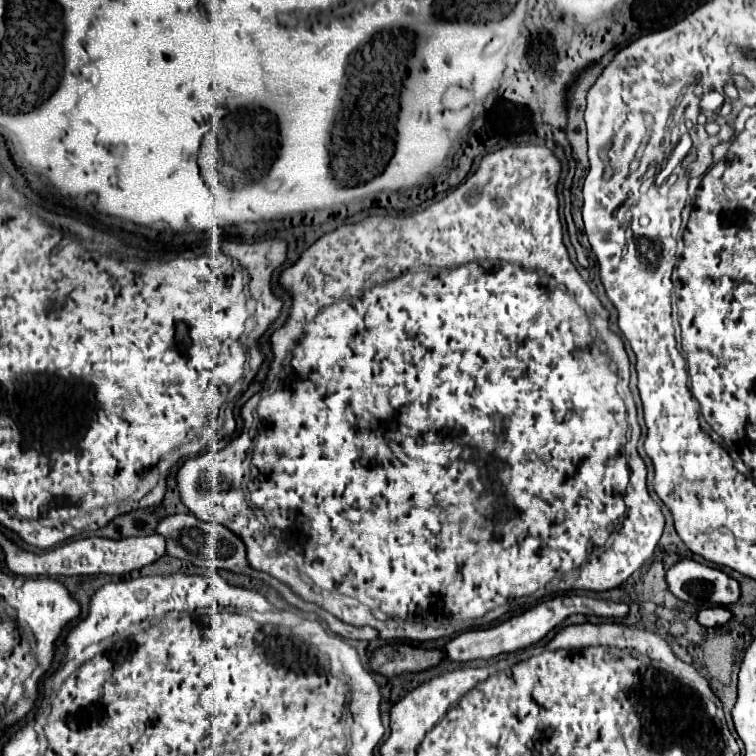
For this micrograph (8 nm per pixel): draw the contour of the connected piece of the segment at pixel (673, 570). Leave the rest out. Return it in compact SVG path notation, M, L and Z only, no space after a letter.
M680 559L674 563L666 571L666 583L674 597L698 607L730 605L740 597L740 585L736 579L694 559Z

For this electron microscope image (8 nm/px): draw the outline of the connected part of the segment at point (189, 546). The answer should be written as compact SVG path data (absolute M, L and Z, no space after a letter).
M192 513L186 515L168 515L162 517L156 525L156 533L160 533L166 539L166 553L176 559L190 561L196 567L208 567L208 569L226 569L232 573L242 573L250 575L256 573L248 563L246 563L246 547L240 541L238 535L232 535L226 527L218 523L206 523L196 519Z

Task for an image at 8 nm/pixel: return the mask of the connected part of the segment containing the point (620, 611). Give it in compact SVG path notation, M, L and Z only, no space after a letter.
M558 595L554 599L548 599L544 603L538 603L536 607L524 611L522 615L516 615L496 627L488 629L472 629L466 633L460 633L452 641L444 645L444 659L454 661L454 663L468 663L476 659L492 659L502 653L512 653L518 649L524 649L536 641L540 641L548 631L552 631L558 623L562 623L568 615L572 613L582 613L582 615L598 615L598 617L614 617L622 619L628 613L626 603L614 603L614 601L604 601L604 599L592 599L586 595Z

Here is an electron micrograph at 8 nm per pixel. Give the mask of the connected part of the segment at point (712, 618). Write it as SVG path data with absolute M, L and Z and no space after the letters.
M710 607L698 611L696 619L702 627L720 627L732 619L732 613L726 607Z

